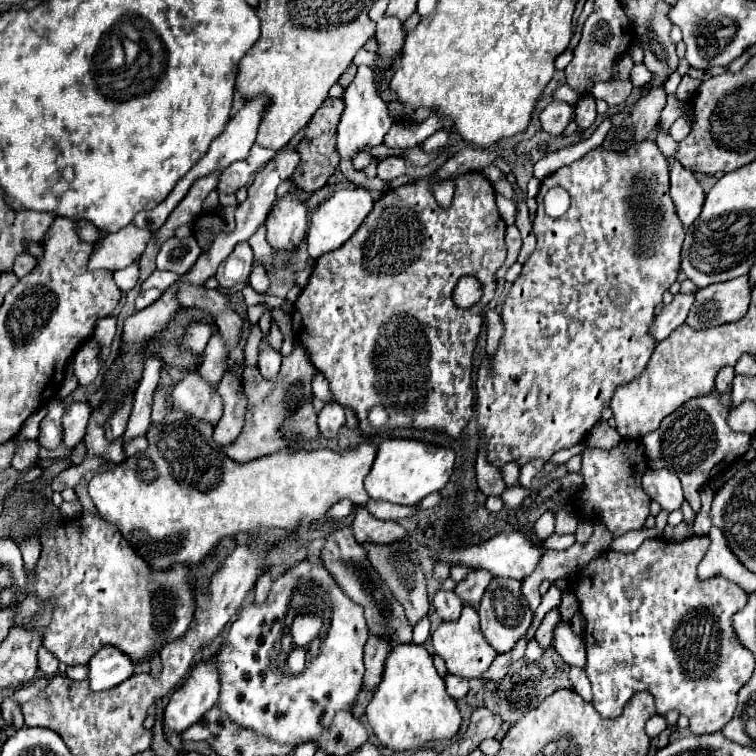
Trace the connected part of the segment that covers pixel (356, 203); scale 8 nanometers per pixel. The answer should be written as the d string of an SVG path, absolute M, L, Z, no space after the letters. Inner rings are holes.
M340 188L332 192L332 196L326 202L322 202L310 218L310 228L306 234L306 246L308 246L310 258L316 260L320 254L326 254L342 246L358 230L358 226L370 214L372 206L374 206L374 200L370 192L364 188Z

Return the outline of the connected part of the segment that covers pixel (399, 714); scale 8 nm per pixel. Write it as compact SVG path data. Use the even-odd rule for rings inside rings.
M398 644L386 658L382 684L368 704L366 718L380 744L392 752L418 750L428 742L450 740L462 724L456 700L446 694L444 678L436 672L432 656L416 644Z

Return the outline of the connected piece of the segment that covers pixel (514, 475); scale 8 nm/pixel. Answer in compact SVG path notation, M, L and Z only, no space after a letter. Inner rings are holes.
M509 462L505 464L501 469L502 478L508 488L518 485L520 466L517 462Z

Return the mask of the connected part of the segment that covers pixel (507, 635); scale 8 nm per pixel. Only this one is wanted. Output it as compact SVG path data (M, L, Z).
M492 578L490 588L486 588L482 602L478 606L482 632L484 632L486 640L490 640L490 644L494 644L494 648L498 652L508 652L526 634L526 630L532 622L534 612L530 610L520 586L522 584L514 578Z

